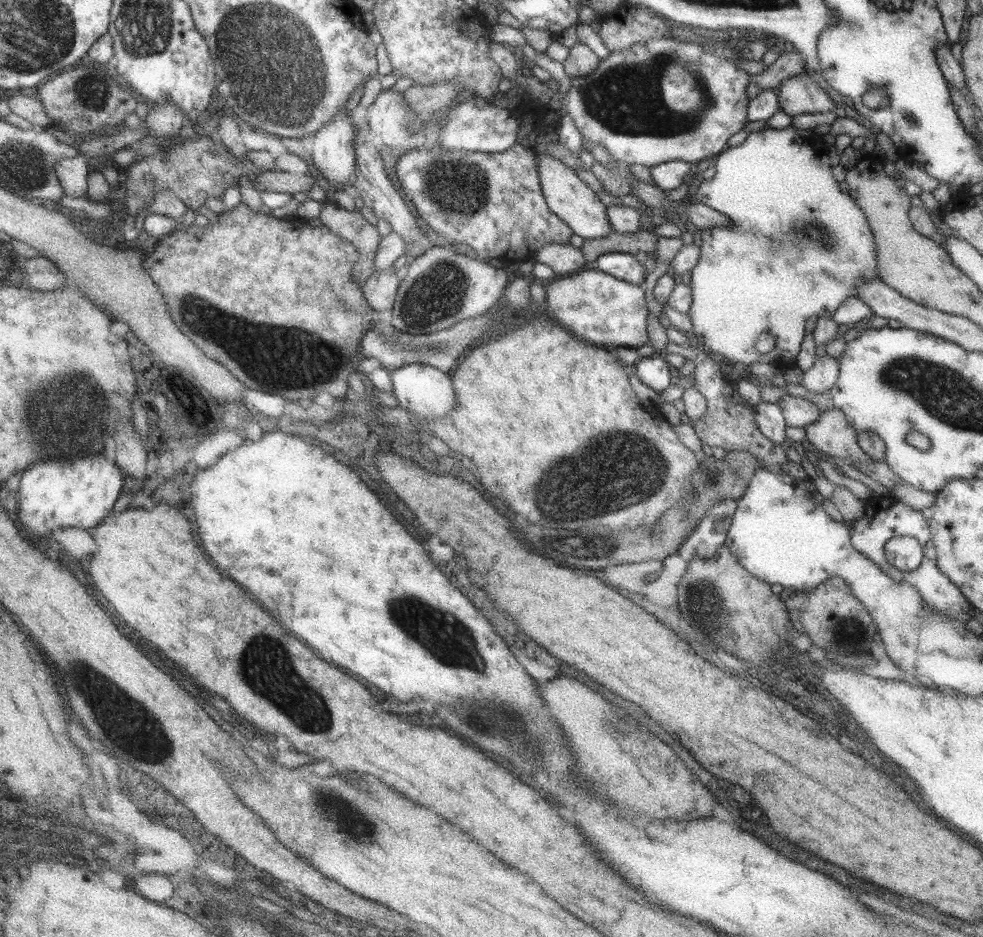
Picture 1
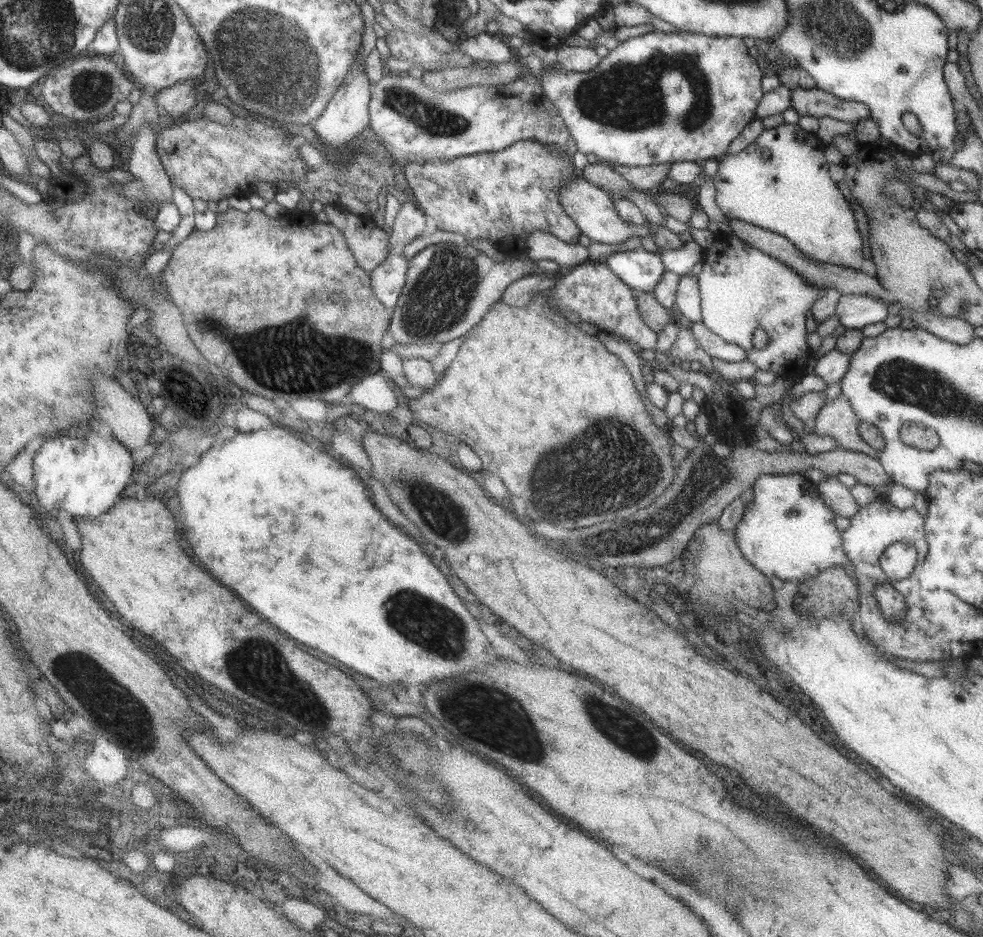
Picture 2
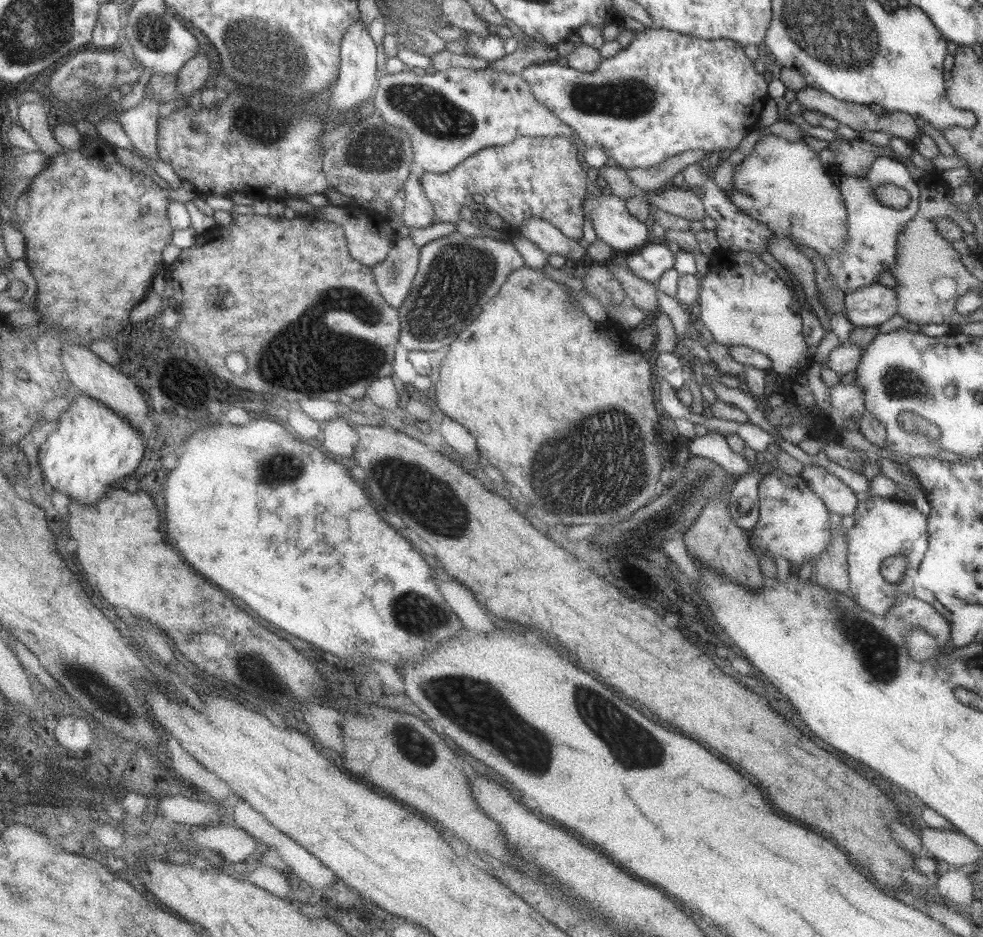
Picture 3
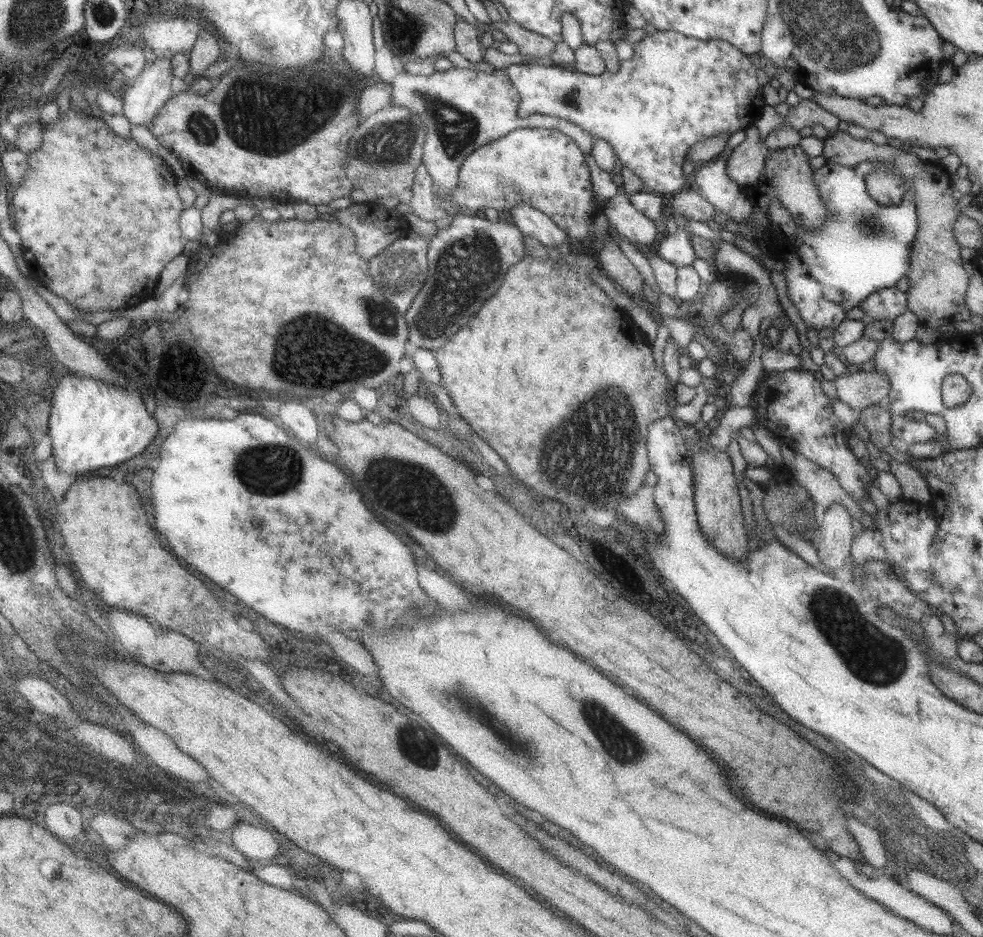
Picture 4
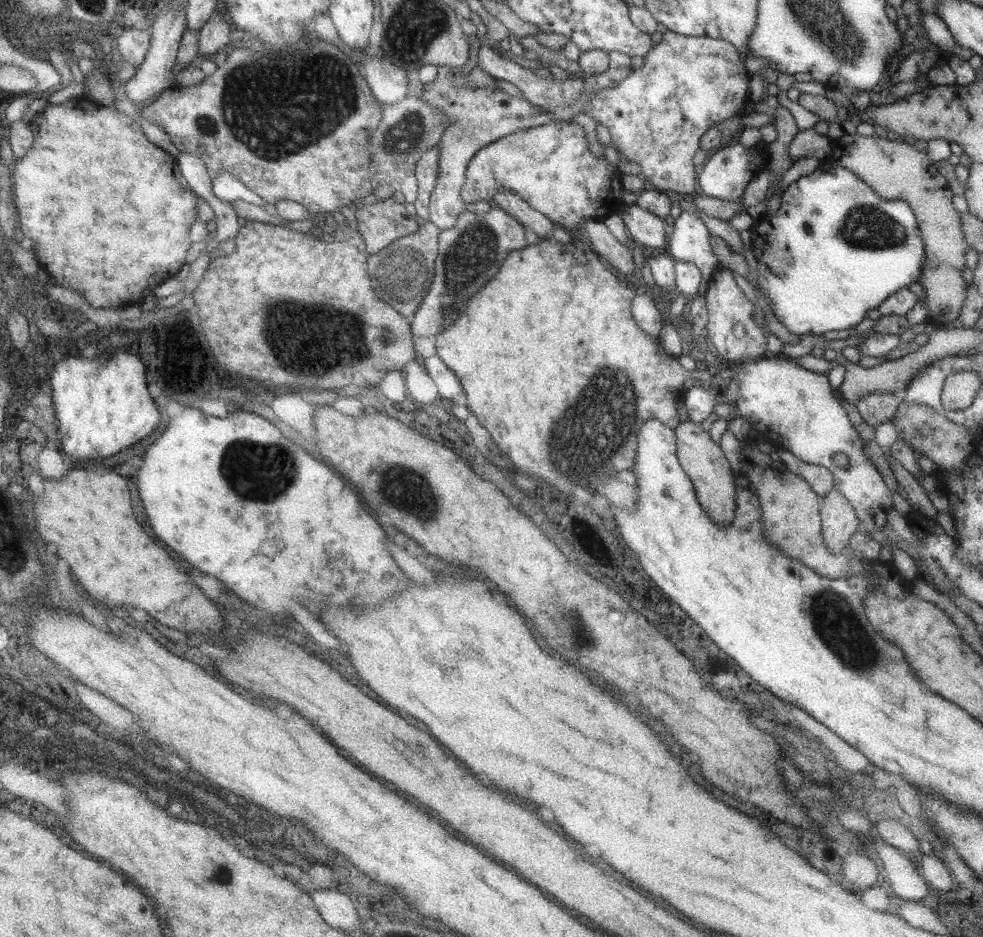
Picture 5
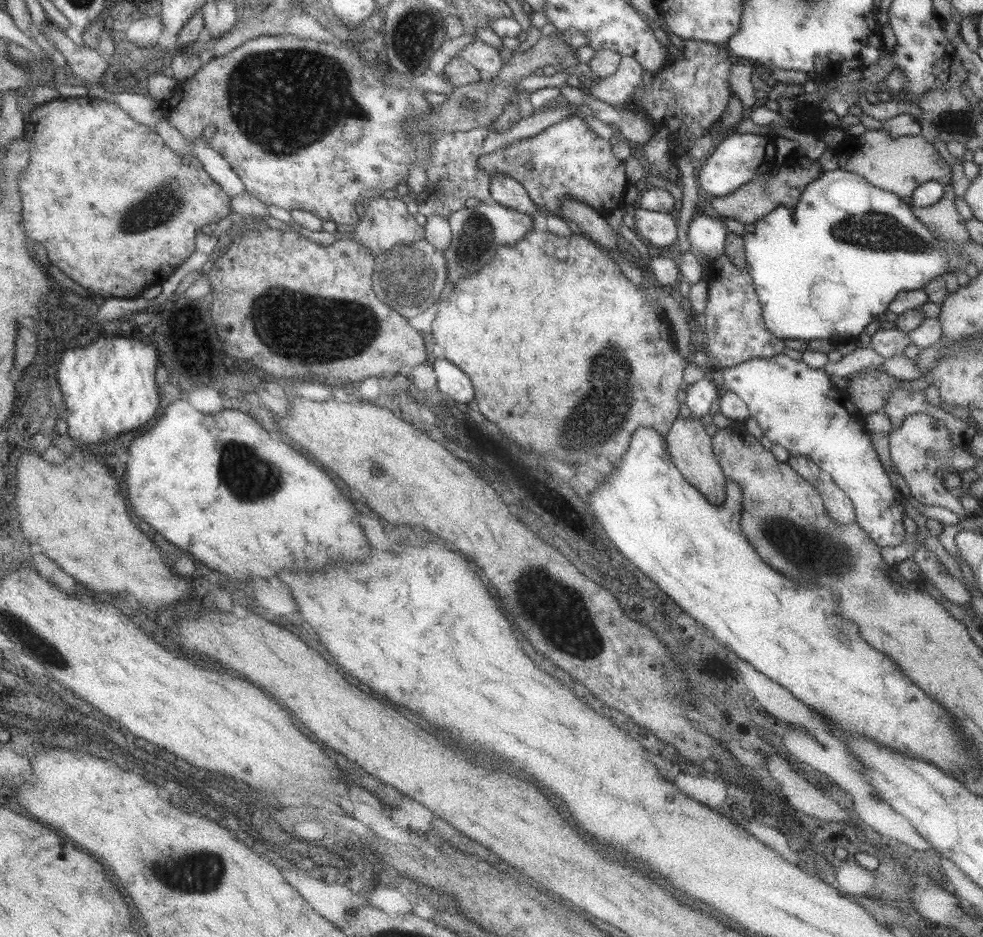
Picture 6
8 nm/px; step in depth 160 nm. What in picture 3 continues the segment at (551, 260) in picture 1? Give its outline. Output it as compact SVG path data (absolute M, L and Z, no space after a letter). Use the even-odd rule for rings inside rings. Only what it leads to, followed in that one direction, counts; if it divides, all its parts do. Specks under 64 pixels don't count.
M533 216L524 220L519 226L519 232L535 243L535 246L543 250L545 254L563 256L569 264L573 264L585 256L586 250L576 240L567 238L552 224L540 218Z

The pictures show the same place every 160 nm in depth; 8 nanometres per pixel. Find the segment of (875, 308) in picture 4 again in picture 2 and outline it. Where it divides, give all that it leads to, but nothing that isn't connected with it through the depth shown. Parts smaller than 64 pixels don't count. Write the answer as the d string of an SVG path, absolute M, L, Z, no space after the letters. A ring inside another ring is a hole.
M843 294L838 298L834 315L847 329L861 329L881 322L887 316L886 303L866 294Z

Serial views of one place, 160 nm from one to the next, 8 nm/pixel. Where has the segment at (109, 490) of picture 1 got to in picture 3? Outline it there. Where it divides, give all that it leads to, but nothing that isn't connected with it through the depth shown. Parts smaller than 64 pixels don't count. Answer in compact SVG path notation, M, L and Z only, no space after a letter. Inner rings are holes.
M78 392L69 408L61 415L57 415L57 423L57 430L49 434L45 442L39 445L36 457L42 472L42 482L49 484L52 490L68 496L70 502L95 504L112 488L115 480L131 475L131 472L139 466L143 456L143 441L140 433L129 426L127 421L123 421L121 416L117 416L116 412L91 397Z

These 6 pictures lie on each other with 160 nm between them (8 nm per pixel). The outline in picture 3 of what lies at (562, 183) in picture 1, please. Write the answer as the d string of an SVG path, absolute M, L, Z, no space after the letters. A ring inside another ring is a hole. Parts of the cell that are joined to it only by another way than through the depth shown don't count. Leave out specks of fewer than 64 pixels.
M614 194L586 196L582 206L583 216L590 220L596 238L623 254L647 244L649 236L647 226L635 220L625 206L625 199Z

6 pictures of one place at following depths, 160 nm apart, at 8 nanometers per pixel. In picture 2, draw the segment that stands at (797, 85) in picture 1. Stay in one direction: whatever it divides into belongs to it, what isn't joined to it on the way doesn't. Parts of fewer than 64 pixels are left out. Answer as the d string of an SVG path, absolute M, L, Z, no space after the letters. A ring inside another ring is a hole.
M796 87L790 90L790 107L801 116L828 116L841 122L857 124L869 119L866 104L850 100L841 100L819 88Z

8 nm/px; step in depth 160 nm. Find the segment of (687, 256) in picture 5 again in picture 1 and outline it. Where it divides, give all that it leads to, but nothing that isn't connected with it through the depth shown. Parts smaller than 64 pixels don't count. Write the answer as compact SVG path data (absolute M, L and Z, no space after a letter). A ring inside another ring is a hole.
M606 252L591 264L593 268L628 283L643 286L645 266L638 264L633 254Z

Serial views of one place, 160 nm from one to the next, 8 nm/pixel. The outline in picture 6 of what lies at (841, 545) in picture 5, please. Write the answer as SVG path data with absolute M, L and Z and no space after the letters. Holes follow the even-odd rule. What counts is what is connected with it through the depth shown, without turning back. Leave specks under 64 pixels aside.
M820 471L814 487L822 498L822 505L831 520L837 524L854 522L854 506L849 497L832 481L830 474Z

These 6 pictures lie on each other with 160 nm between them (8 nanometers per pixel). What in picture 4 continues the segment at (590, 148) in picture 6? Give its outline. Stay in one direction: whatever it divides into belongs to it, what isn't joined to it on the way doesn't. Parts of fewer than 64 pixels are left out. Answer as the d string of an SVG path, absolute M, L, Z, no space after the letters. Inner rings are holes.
M521 128L509 132L506 136L493 140L491 143L485 144L477 148L474 152L471 152L469 156L463 160L463 164L459 168L457 186L453 188L453 192L449 192L449 197L453 203L459 205L459 207L469 208L470 210L480 213L485 207L493 208L493 210L499 212L510 212L515 205L524 203L535 210L541 211L546 214L568 237L571 238L585 238L587 232L590 230L593 214L595 214L597 205L593 200L593 191L591 191L590 173L586 159L583 157L583 152L570 140L565 134L558 132L556 129L545 128Z

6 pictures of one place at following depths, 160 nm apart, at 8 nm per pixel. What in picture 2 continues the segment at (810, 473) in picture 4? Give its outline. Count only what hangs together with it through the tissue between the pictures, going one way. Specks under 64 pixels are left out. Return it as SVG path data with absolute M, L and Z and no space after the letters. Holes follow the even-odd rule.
M825 475L816 485L821 500L836 514L851 518L859 508L845 487L835 476Z

